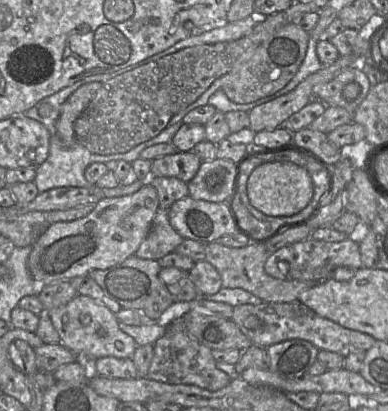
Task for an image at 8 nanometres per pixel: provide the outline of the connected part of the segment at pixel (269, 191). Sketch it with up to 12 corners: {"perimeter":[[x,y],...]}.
{"perimeter":[[290,160],[256,167],[252,206],[292,216],[313,197],[307,170]]}

